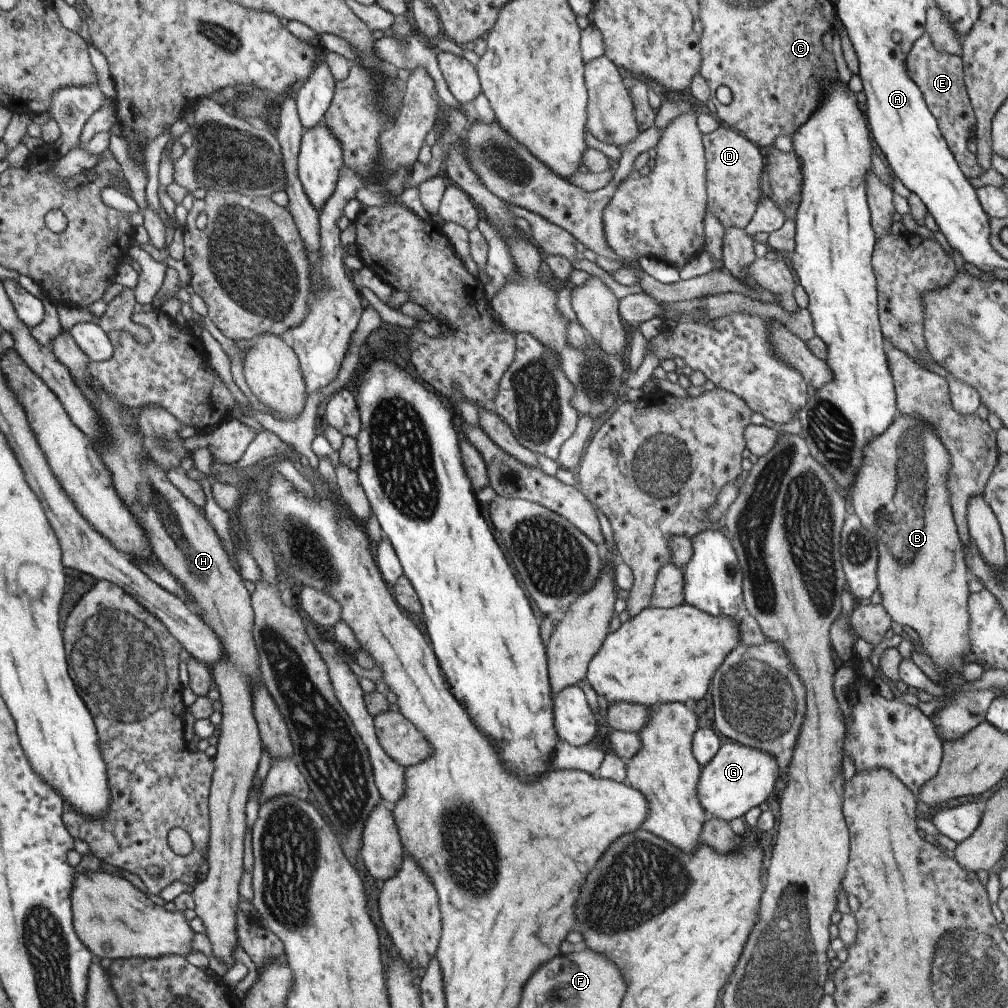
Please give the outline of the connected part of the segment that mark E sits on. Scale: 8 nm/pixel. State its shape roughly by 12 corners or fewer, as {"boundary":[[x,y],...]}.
{"boundary":[[924,33],[906,68],[969,179],[982,176],[968,150],[977,120],[962,57]]}

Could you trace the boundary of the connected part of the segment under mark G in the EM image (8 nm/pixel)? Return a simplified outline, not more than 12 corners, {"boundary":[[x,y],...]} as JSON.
{"boundary":[[724,742],[698,800],[726,822],[766,802],[783,776],[766,750]]}

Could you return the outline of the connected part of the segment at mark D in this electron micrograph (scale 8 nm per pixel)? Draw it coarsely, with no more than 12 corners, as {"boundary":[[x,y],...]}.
{"boundary":[[720,125],[703,135],[707,210],[744,229],[765,197],[766,150]]}

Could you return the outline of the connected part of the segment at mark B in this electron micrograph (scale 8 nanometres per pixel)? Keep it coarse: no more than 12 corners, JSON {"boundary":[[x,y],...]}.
{"boundary":[[898,415],[864,446],[852,506],[877,589],[952,694],[940,740],[996,694],[956,690],[970,652],[950,454]]}

